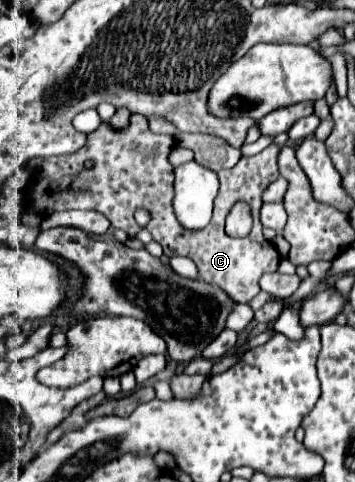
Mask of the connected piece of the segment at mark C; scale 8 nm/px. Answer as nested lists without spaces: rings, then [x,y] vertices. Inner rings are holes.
[[[131,114],[129,126],[123,130],[115,130],[109,126],[109,122],[101,122],[101,126],[89,134],[87,144],[77,154],[43,158],[41,170],[31,178],[27,186],[25,212],[43,216],[63,210],[95,210],[107,216],[113,228],[119,228],[127,232],[129,238],[135,238],[137,222],[133,212],[135,208],[145,208],[151,212],[147,230],[151,232],[153,240],[163,246],[163,254],[169,258],[189,256],[197,264],[203,282],[221,288],[233,302],[247,304],[261,290],[259,278],[267,272],[277,272],[279,266],[279,252],[261,234],[259,220],[259,210],[263,204],[261,194],[271,182],[279,178],[279,146],[271,144],[257,156],[241,158],[237,166],[217,172],[221,186],[215,198],[213,218],[203,230],[187,230],[177,224],[177,218],[173,216],[173,166],[167,160],[173,148],[175,136],[153,134],[143,114]],[[85,160],[93,160],[95,166],[79,174],[79,166],[83,166]],[[237,200],[245,200],[253,214],[253,230],[245,238],[229,238],[223,230],[225,216]]]

